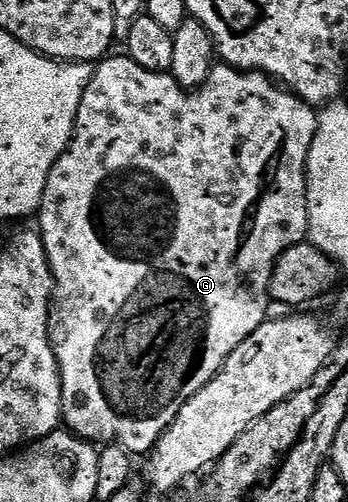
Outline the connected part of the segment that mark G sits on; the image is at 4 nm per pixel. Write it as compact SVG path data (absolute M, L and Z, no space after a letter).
M128 55L113 56L106 56L94 68L91 83L87 83L87 91L83 91L83 99L79 103L77 122L73 125L73 139L69 142L69 148L65 150L65 154L55 163L55 167L51 167L51 175L47 175L47 187L43 191L39 210L39 218L41 217L39 232L47 251L49 266L53 272L53 296L49 306L49 338L51 339L51 347L55 351L57 366L61 369L61 419L64 428L90 443L98 443L97 441L101 440L105 443L116 443L122 445L131 454L140 455L141 453L141 455L145 455L156 445L163 435L163 431L167 431L170 423L177 418L183 405L187 403L188 399L191 399L191 395L195 395L195 391L202 389L221 370L222 363L230 357L232 351L235 351L235 347L239 347L240 343L243 343L243 340L251 335L251 331L258 329L267 320L271 304L269 289L273 264L288 249L302 244L309 236L305 168L307 167L313 136L317 130L319 113L314 106L308 105L306 101L300 101L294 93L282 87L274 78L266 77L265 74L256 71L246 71L237 69L233 65L217 63L214 64L207 83L203 83L197 89L190 91L181 86L169 73L147 71L147 67L139 67L139 63L135 63Z

